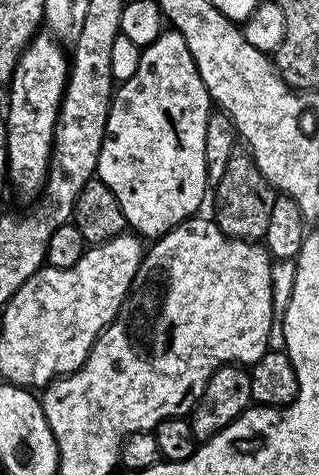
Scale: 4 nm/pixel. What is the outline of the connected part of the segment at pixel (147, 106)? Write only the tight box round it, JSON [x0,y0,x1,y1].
[97,29,213,241]

